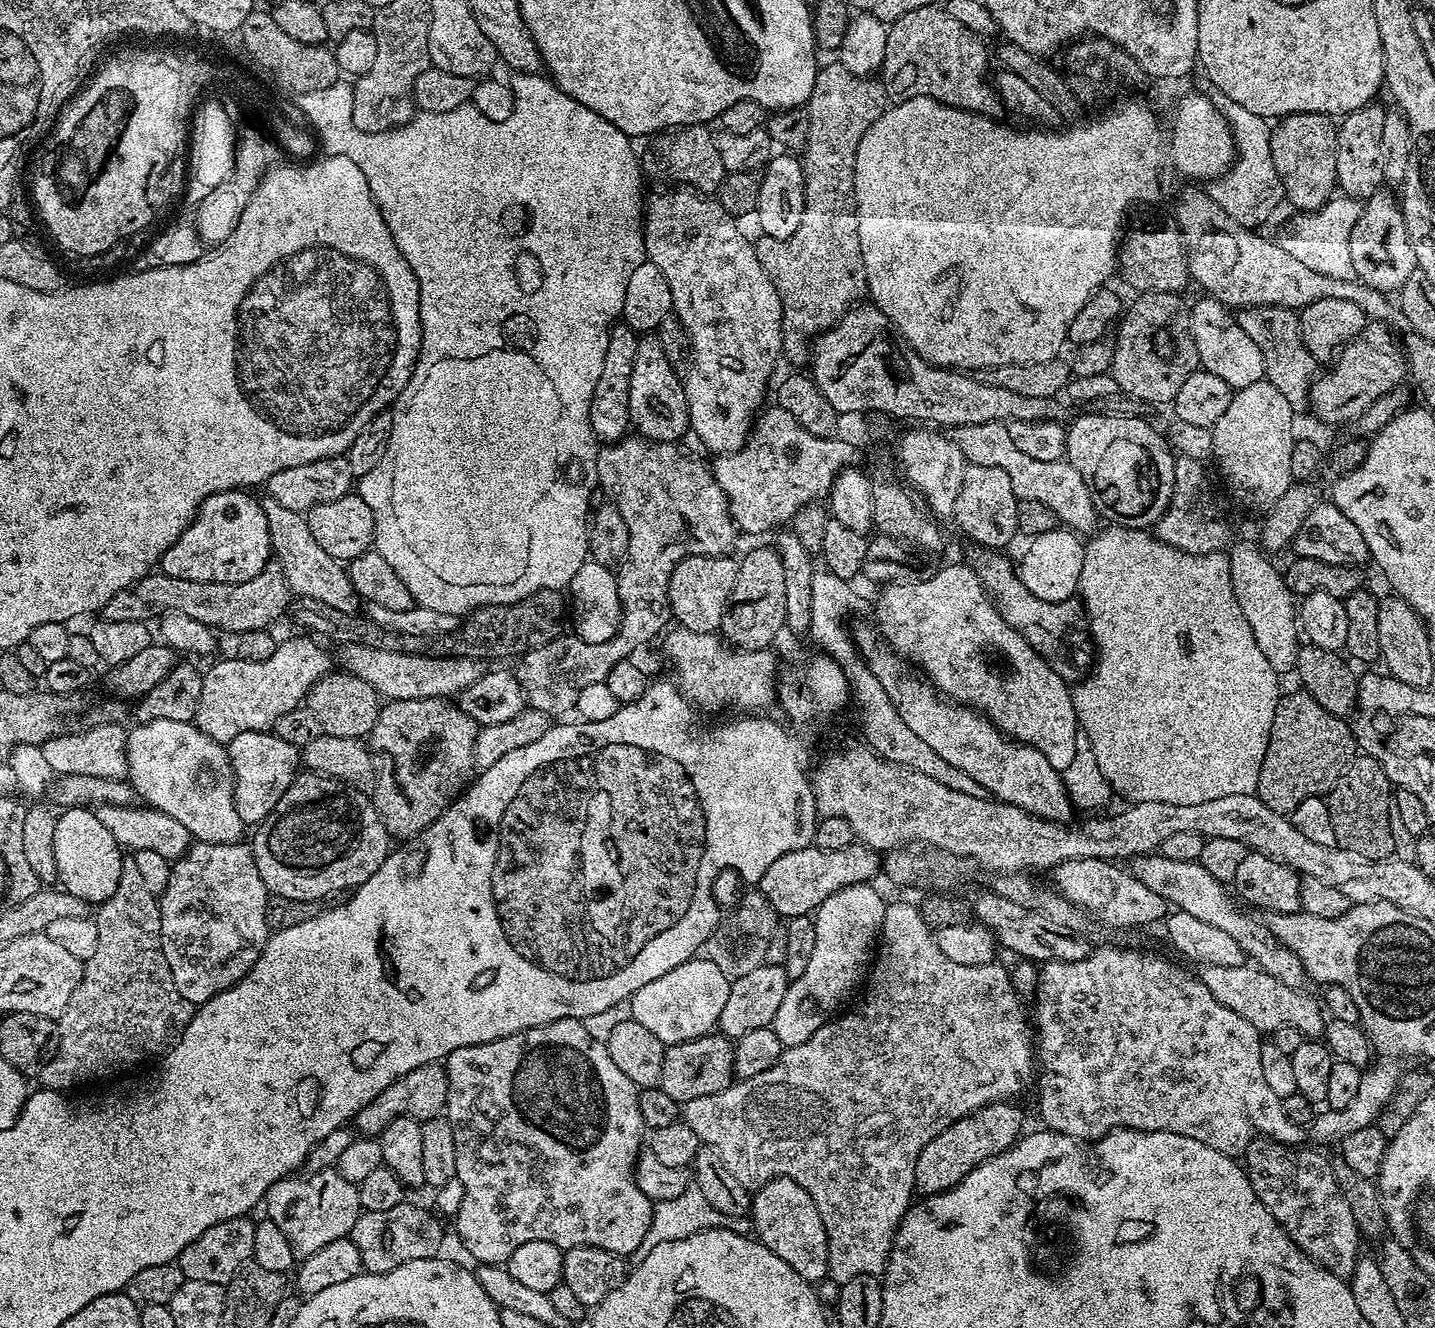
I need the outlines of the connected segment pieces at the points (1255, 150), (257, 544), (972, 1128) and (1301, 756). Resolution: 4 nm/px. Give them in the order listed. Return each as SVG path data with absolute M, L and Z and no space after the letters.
M1236 108L1233 113L1228 116L1228 125L1236 144L1236 158L1224 175L1215 177L1207 185L1206 191L1209 198L1234 218L1234 222L1255 229L1260 226L1256 224L1262 223L1275 210L1276 203L1284 200L1284 187L1278 170L1274 170L1274 158L1270 154L1272 128L1269 121L1258 114L1250 114L1244 108Z
M248 490L235 492L219 492L210 494L200 503L196 516L182 530L182 534L160 556L159 571L170 578L186 578L190 582L246 582L254 578L273 559L272 543L270 542L270 526L266 526L266 514L263 503L252 497Z
M1000 1100L996 1104L987 1104L974 1110L968 1116L963 1116L938 1134L930 1142L926 1142L926 1150L918 1154L918 1162L914 1166L914 1178L917 1189L928 1194L953 1188L966 1174L974 1171L983 1160L1002 1154L1016 1143L1018 1137L1025 1131L1024 1112L1016 1102Z
M1295 691L1289 696L1281 695L1278 702L1255 791L1270 810L1285 814L1293 812L1298 802L1306 802L1306 798L1331 792L1358 752L1347 719L1322 710L1309 692Z

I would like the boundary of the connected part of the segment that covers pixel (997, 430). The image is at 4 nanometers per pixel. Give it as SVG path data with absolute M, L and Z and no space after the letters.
M982 422L974 426L954 428L951 429L950 437L958 446L958 450L962 450L968 464L1006 470L1017 500L1042 502L1042 506L1050 509L1065 529L1071 529L1077 534L1085 534L1084 532L1088 531L1091 533L1097 527L1095 524L1096 520L1098 521L1098 513L1092 504L1092 495L1088 492L1086 482L1082 482L1082 474L1078 474L1078 470L1074 470L1074 466L1069 464L1067 459L1037 462L1035 458L1029 458L1028 455L1022 454L1022 450L1018 450L1018 446L1014 446L1008 425L998 422Z

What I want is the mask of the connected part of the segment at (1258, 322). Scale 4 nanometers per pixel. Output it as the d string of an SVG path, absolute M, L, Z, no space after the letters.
M1254 306L1241 308L1238 319L1242 330L1250 334L1254 346L1262 350L1264 374L1266 379L1282 392L1283 397L1293 406L1307 401L1310 396L1312 381L1318 372L1318 361L1312 357L1300 341L1300 317L1293 309L1278 306Z

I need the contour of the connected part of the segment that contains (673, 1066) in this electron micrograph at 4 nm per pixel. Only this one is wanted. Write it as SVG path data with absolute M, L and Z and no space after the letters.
M709 1034L665 1047L664 1069L658 1086L683 1106L694 1098L706 1098L706 1094L726 1090L735 1076L733 1041L721 1034Z

